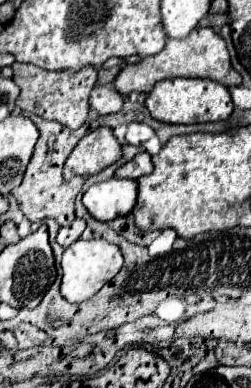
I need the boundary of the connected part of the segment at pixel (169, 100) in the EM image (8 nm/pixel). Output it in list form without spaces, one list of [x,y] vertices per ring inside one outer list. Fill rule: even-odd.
[[[170,78],[162,80],[154,86],[154,90],[146,98],[146,108],[152,118],[168,124],[194,124],[194,122],[216,122],[226,120],[232,110],[230,90],[214,80],[202,78]]]

